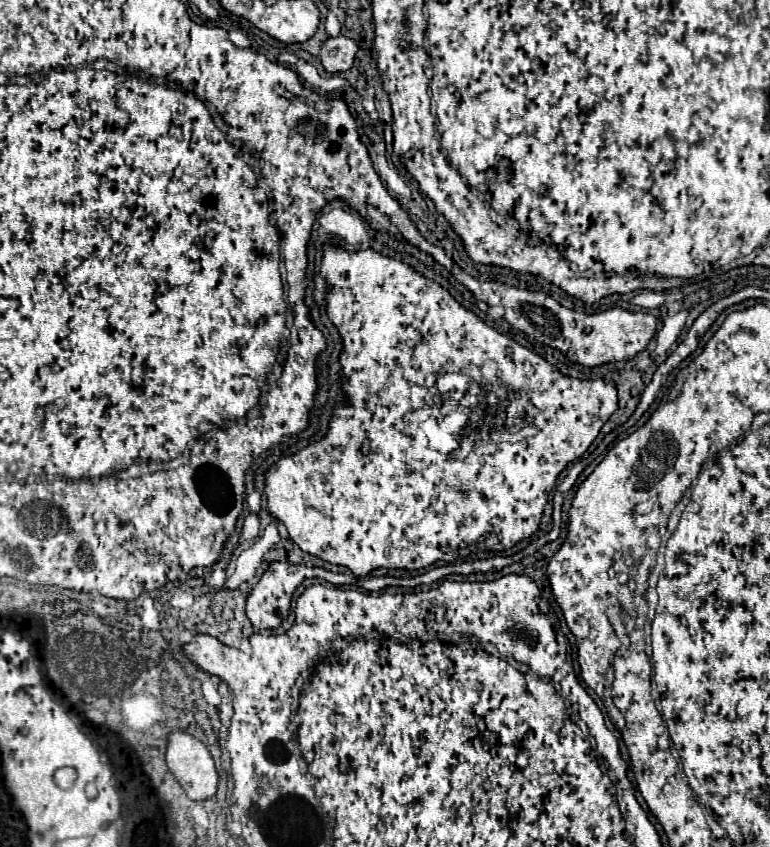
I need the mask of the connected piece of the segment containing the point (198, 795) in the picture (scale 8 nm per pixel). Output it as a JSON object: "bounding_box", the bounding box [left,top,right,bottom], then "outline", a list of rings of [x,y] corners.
{"bounding_box":[166,732,218,802],"outline":[[[186,732],[168,736],[166,762],[170,772],[194,802],[210,800],[218,790],[218,772],[208,748]]]}

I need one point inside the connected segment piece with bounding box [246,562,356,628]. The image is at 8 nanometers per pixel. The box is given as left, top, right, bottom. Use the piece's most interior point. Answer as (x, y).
(268, 602)

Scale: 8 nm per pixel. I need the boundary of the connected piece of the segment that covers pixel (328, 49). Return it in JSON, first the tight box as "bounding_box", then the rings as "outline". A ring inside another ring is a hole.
{"bounding_box":[320,36,358,74],"outline":[[[336,36],[336,38],[328,38],[322,44],[320,60],[326,72],[338,74],[338,72],[346,72],[352,68],[356,52],[358,52],[358,44],[352,38]]]}

